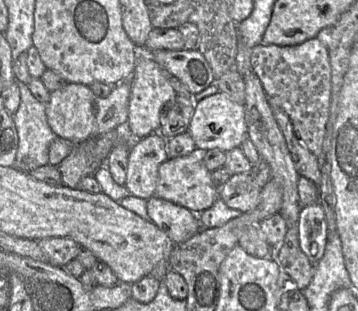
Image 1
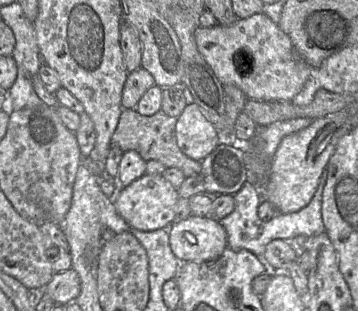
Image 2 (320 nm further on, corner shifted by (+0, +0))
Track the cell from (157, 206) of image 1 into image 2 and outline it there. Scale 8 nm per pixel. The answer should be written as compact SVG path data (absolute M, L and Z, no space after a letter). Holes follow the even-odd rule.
M189 216L168 228L172 252L180 262L205 262L219 258L228 247L227 232L219 221Z

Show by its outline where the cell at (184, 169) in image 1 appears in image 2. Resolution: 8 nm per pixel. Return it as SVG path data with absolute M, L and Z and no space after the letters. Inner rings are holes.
M144 174L121 189L114 206L129 227L147 232L161 228L168 229L173 224L179 198L178 190L163 175Z

